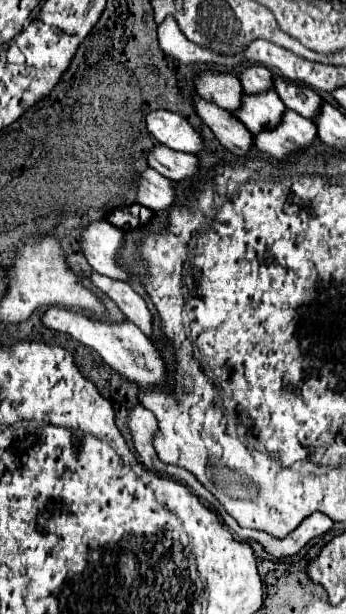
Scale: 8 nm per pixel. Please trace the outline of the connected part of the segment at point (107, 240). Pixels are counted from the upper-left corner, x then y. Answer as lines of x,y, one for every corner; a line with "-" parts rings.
105,220
89,224
83,230
81,238
81,250
85,252
95,272
117,280
129,280
131,272
117,262
117,254
123,248
123,244
125,244
123,232

